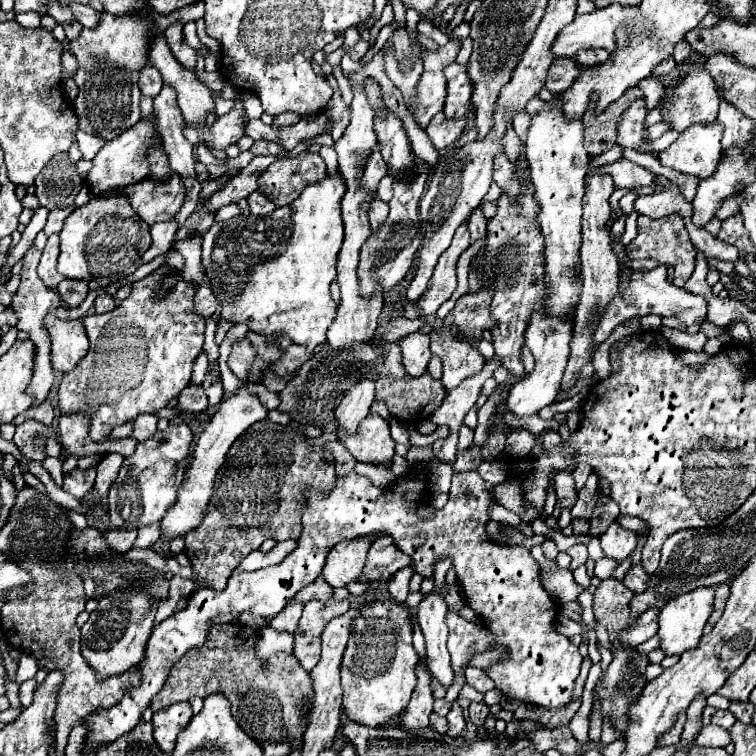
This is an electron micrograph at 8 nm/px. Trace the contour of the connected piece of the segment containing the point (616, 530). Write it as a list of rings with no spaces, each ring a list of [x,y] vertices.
[[[616,522],[600,536],[604,556],[614,558],[618,564],[622,564],[632,554],[632,550],[636,548],[636,542],[638,542],[636,534],[630,530],[624,530]]]

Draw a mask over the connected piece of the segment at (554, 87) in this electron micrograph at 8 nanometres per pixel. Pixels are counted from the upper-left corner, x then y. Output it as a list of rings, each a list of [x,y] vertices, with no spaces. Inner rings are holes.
[[[556,58],[546,74],[544,88],[548,88],[552,94],[566,92],[572,86],[572,82],[578,78],[578,74],[580,70],[576,68],[576,62],[572,58]]]

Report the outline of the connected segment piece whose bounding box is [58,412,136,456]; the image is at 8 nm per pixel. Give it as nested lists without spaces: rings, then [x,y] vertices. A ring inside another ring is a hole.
[[[84,412],[74,414],[62,414],[58,428],[58,440],[64,446],[64,454],[76,454],[76,456],[90,456],[90,454],[108,454],[118,452],[122,456],[128,456],[134,452],[136,442],[134,440],[122,440],[122,442],[110,442],[110,444],[96,444],[90,440],[90,418]]]

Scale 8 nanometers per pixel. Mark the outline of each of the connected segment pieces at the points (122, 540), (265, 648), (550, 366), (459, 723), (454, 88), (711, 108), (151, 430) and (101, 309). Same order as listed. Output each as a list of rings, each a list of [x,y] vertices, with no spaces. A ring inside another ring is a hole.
[[[110,530],[110,532],[104,532],[104,538],[108,540],[108,546],[116,548],[116,552],[132,550],[136,536],[138,536],[138,530]]]
[[[270,626],[262,628],[260,632],[260,640],[256,645],[256,653],[261,658],[269,658],[272,654],[280,652],[280,650],[286,650],[286,652],[292,652],[292,634],[288,632],[278,632]]]
[[[532,316],[526,332],[526,346],[536,358],[536,368],[532,374],[526,374],[524,380],[520,380],[510,388],[508,408],[512,410],[514,416],[526,418],[526,416],[538,414],[540,408],[550,406],[556,400],[556,394],[560,390],[560,382],[564,376],[564,368],[570,356],[572,330],[574,330],[574,320],[570,320],[568,316],[548,316],[548,318]]]
[[[458,702],[452,704],[452,710],[450,710],[450,714],[446,718],[448,718],[448,724],[450,724],[450,728],[446,730],[446,736],[450,736],[450,738],[462,736],[464,728],[466,728],[466,720],[462,716],[462,708],[458,706]]]
[[[454,62],[444,70],[444,76],[448,80],[444,114],[448,118],[464,118],[472,110],[472,80],[468,76],[468,66]]]
[[[688,62],[686,70],[688,70],[688,76],[684,76],[682,80],[678,80],[672,86],[670,94],[666,96],[664,104],[660,106],[664,122],[672,124],[672,130],[680,130],[680,132],[692,124],[712,124],[716,120],[718,104],[720,104],[716,84],[712,84],[712,78],[708,76],[708,70],[704,68],[704,64]]]
[[[142,414],[136,418],[130,437],[143,442],[152,437],[155,432],[156,424],[154,424],[154,414]]]
[[[100,294],[94,302],[94,308],[96,308],[96,314],[104,314],[104,312],[112,312],[116,308],[116,304],[110,294]]]

